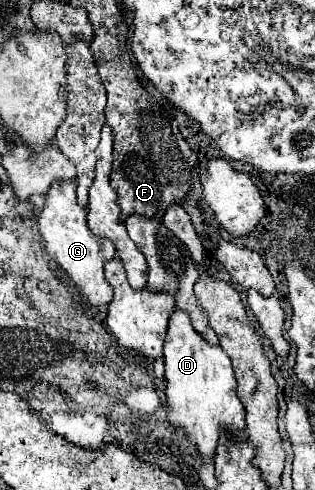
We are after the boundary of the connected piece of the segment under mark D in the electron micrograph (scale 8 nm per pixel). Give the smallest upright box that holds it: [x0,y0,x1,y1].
[165,307,245,463]

